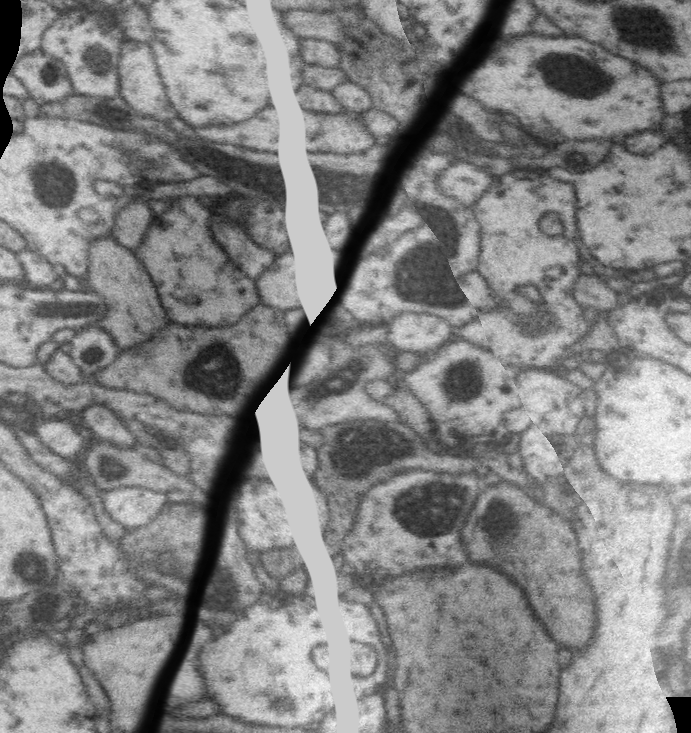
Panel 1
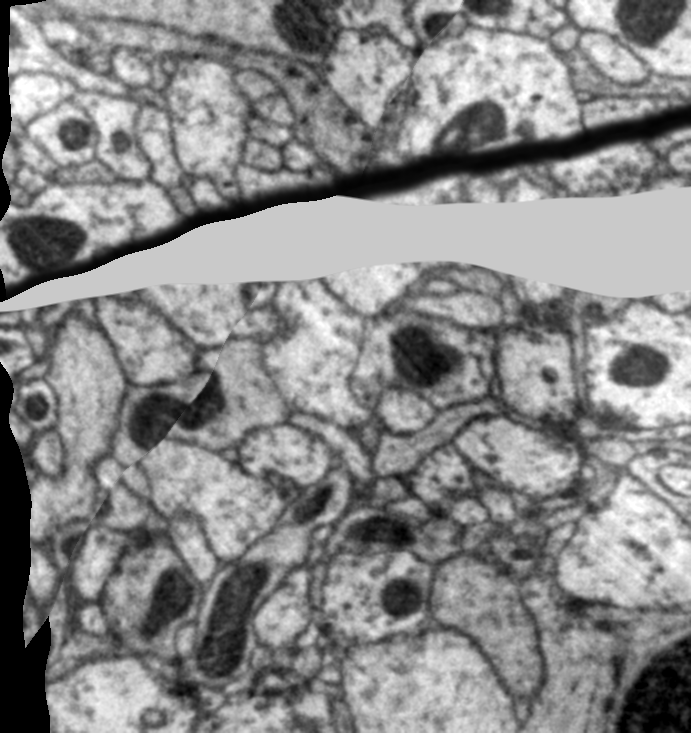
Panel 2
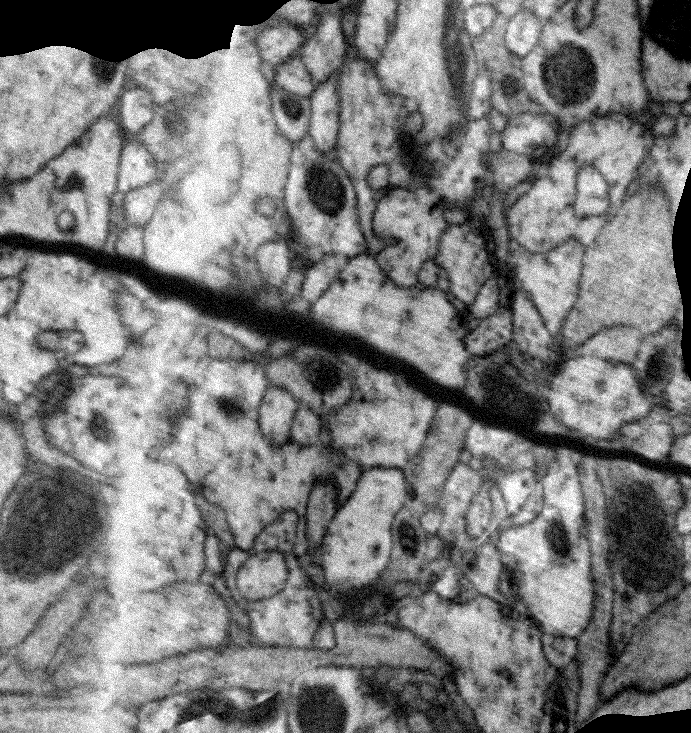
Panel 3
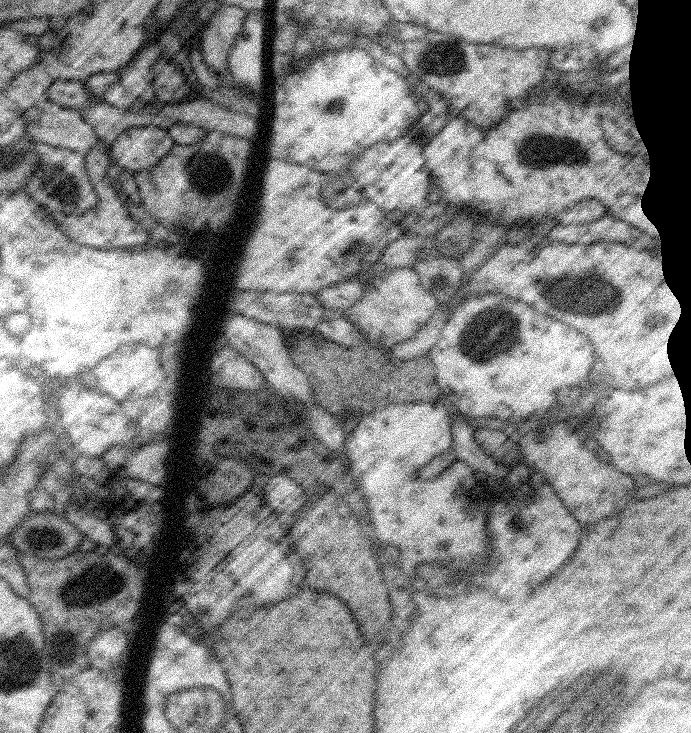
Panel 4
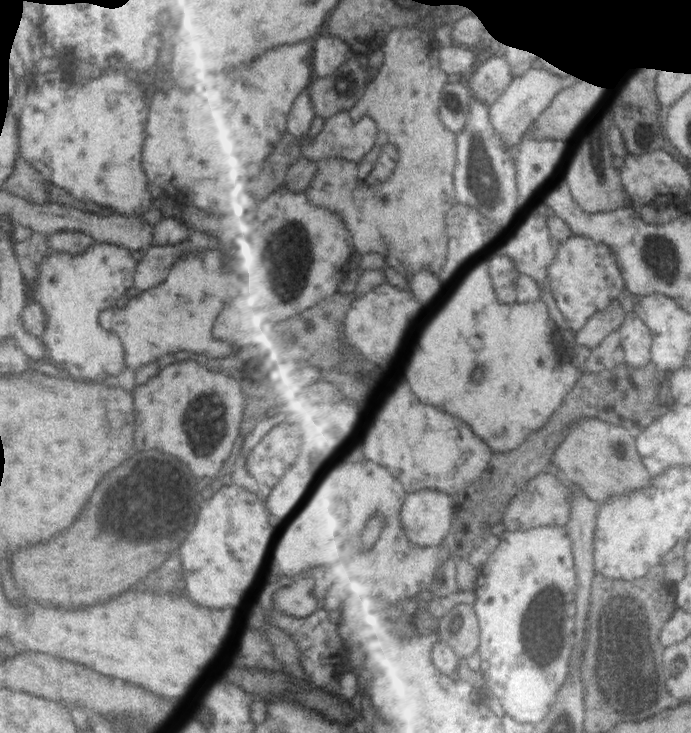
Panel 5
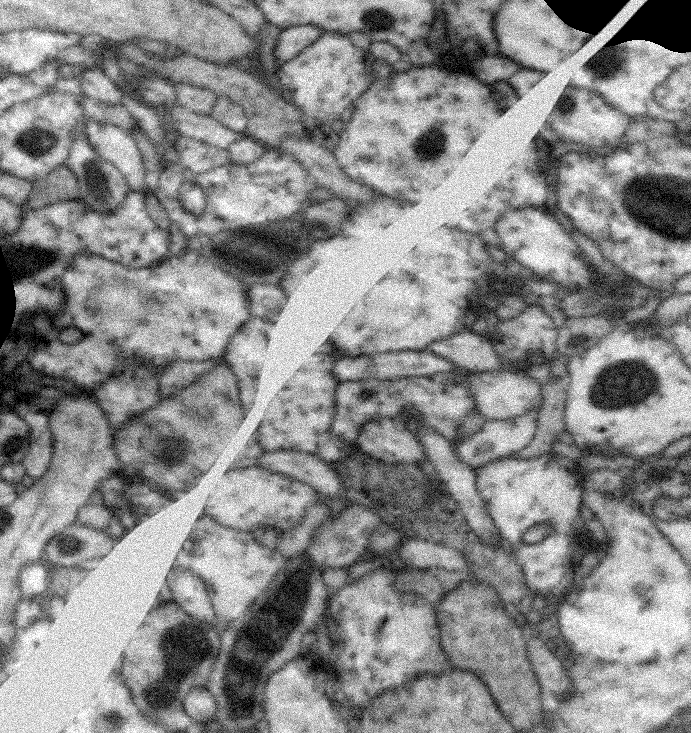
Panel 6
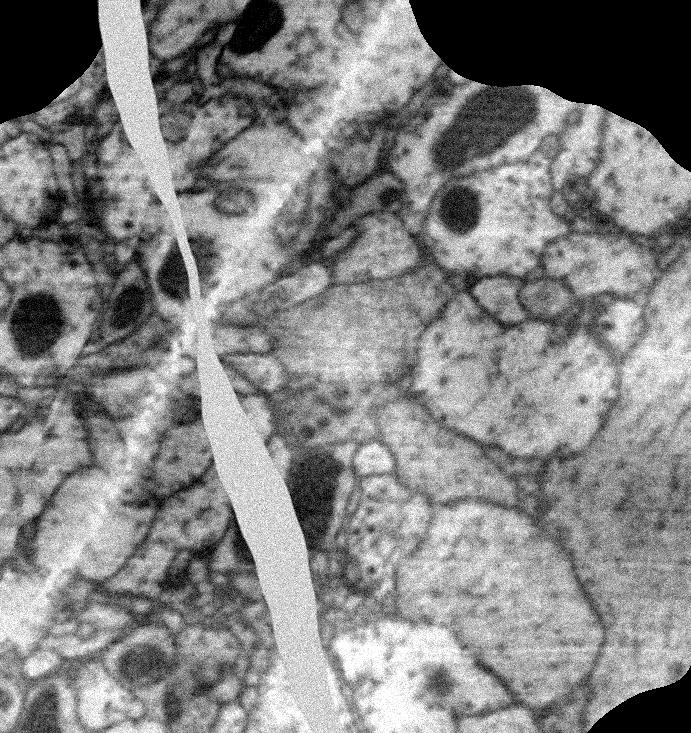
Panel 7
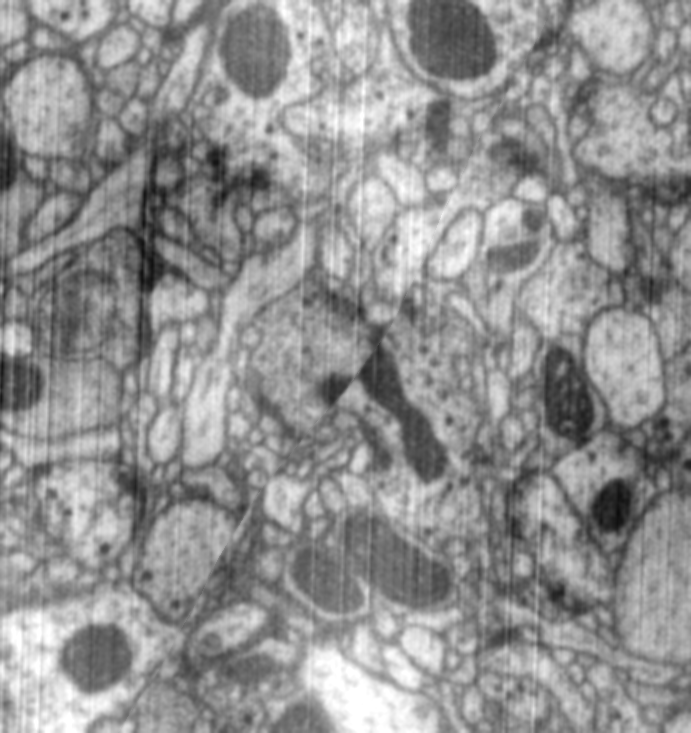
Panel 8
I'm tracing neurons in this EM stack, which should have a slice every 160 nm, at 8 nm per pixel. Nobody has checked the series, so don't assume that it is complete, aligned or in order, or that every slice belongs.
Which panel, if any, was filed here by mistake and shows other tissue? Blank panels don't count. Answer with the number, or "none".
8

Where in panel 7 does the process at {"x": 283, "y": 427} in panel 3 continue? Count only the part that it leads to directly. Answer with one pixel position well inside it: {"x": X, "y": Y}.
{"x": 266, "y": 371}

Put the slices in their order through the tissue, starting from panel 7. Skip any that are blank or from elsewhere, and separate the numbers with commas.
7, 4, 6, 2, 1, 5, 3

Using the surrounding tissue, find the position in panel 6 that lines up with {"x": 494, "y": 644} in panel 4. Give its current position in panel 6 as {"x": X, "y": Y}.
{"x": 615, "y": 694}

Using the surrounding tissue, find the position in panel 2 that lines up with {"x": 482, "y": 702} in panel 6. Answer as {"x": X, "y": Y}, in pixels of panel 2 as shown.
{"x": 466, "y": 641}

